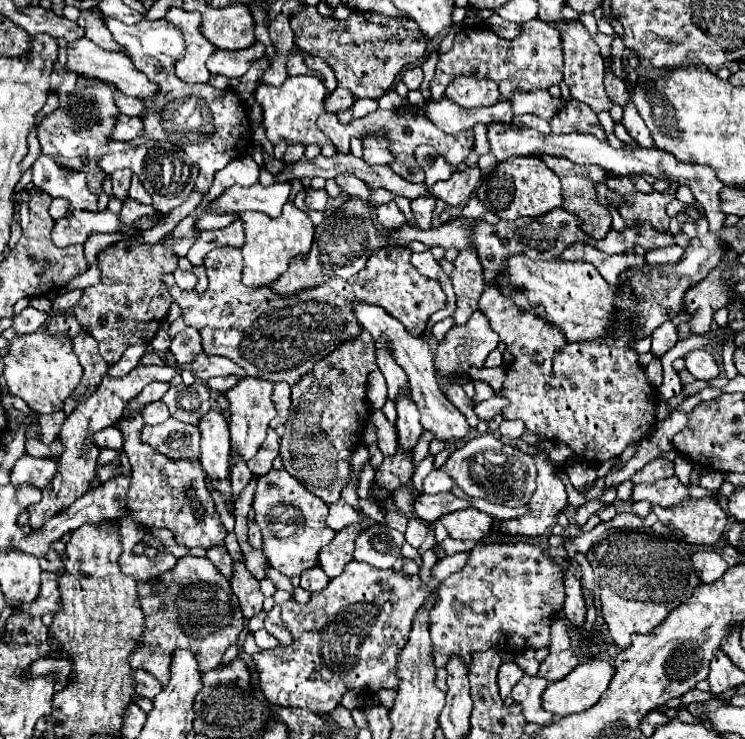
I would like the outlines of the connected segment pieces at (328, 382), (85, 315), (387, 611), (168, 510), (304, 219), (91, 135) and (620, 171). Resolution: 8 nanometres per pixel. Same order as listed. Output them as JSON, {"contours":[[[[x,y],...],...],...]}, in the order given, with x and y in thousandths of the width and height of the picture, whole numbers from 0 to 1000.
{"contours":[[[[485,448],[485,456],[460,464],[391,524],[393,551],[383,572],[383,589],[377,591],[380,632],[439,683],[455,678],[458,664],[471,651],[468,621],[485,599],[487,564],[498,559],[490,518],[503,494],[501,456]]],[[[160,326],[160,329],[146,332],[144,337],[133,340],[130,356],[136,364],[136,380],[128,388],[111,391],[111,402],[98,415],[98,426],[117,445],[117,451],[122,451],[130,459],[138,486],[146,494],[152,494],[160,488],[160,483],[165,480],[165,475],[173,467],[200,464],[208,456],[208,451],[213,448],[213,442],[219,440],[232,405],[230,405],[227,394],[221,391],[221,386],[216,383],[216,372],[238,364],[238,348],[227,334],[221,334],[216,329],[187,332],[181,326]]],[[[482,759],[466,762],[466,770],[460,770],[455,781],[444,783],[434,800],[420,802],[415,816],[401,819],[396,811],[388,811],[377,821],[377,838],[391,854],[393,870],[385,876],[372,873],[369,878],[340,886],[348,911],[348,932],[353,935],[356,946],[369,954],[407,957],[420,965],[444,965],[466,935],[503,940],[511,932],[533,932],[536,884],[546,870],[546,857],[552,857],[552,840],[570,811],[573,792],[562,786],[562,778],[546,781],[528,770],[511,773]]],[[[189,559],[168,564],[160,572],[165,586],[165,610],[173,618],[179,648],[170,664],[170,694],[195,716],[227,716],[235,732],[248,740],[291,740],[302,737],[305,719],[294,705],[286,673],[275,654],[275,640],[264,624],[232,622],[219,618],[203,602],[187,597],[192,581]]],[[[383,275],[380,291],[372,296],[358,294],[348,286],[332,286],[323,291],[329,302],[329,329],[323,334],[326,340],[326,383],[337,391],[361,388],[366,380],[372,380],[391,359],[393,350],[409,348],[412,337],[417,337],[420,329],[420,302],[415,291],[404,283],[399,283],[393,275]]],[[[106,107],[95,129],[95,142],[90,147],[77,147],[68,156],[63,156],[50,175],[55,207],[71,212],[77,223],[93,231],[111,231],[117,237],[117,250],[125,261],[136,256],[141,234],[130,226],[130,218],[138,207],[144,207],[144,191],[152,175],[152,158],[160,156],[149,120],[152,118],[146,112]]],[[[678,166],[654,169],[654,185],[656,185],[656,199],[659,199],[656,204],[664,210],[667,218],[681,218],[686,212],[707,212],[707,210],[721,210],[721,212],[750,210],[750,212],[761,212],[769,221],[804,223],[804,226],[815,229],[815,234],[826,234],[826,237],[871,234],[882,242],[895,242],[895,245],[906,245],[911,250],[922,250],[928,256],[928,261],[933,264],[933,269],[946,280],[946,291],[949,291],[949,299],[952,299],[952,313],[960,315],[960,321],[965,321],[965,315],[970,315],[970,310],[973,310],[976,291],[965,283],[965,277],[968,277],[965,258],[968,258],[970,248],[962,242],[960,231],[949,223],[914,221],[901,207],[893,207],[887,202],[850,202],[850,199],[823,202],[817,194],[804,191],[799,183],[777,183],[777,180],[729,183],[729,180],[721,180],[718,175],[705,175],[705,172],[678,169]]]]}

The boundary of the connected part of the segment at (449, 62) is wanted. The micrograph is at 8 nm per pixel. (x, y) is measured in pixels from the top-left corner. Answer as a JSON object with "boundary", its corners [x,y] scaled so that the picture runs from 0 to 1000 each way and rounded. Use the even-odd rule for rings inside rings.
{"boundary":[[[723,26],[707,28],[699,37],[707,39],[686,55],[667,50],[654,34],[619,37],[608,53],[608,64],[600,72],[589,74],[584,104],[576,118],[576,137],[595,134],[600,115],[611,104],[662,107],[670,115],[675,134],[686,134],[686,126],[691,126],[691,120],[737,120],[740,115],[750,115],[756,110],[756,58],[750,39]]]}

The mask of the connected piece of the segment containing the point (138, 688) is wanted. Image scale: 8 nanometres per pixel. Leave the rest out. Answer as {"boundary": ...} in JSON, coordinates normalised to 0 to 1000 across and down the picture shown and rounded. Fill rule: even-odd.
{"boundary":[[[200,913],[200,919],[181,919],[181,938],[197,946],[205,946],[216,935],[216,924]]]}

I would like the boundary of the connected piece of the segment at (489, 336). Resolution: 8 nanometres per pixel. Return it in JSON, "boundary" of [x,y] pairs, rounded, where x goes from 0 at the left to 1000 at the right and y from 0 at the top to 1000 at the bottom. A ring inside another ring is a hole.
{"boundary":[[[638,421],[624,440],[608,440],[600,448],[597,459],[587,464],[587,472],[584,472],[581,494],[592,521],[597,524],[603,518],[613,518],[613,513],[630,513],[630,499],[632,497],[646,499],[651,494],[654,480],[667,470],[667,464],[670,464],[670,453],[656,442],[654,429],[648,429],[648,424],[643,421]]]}

